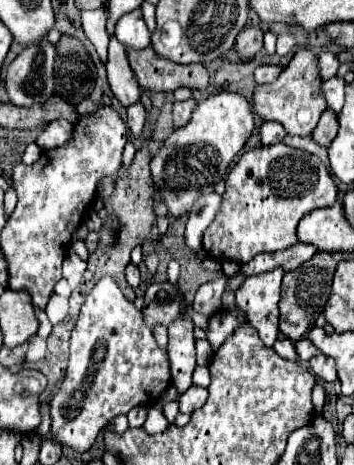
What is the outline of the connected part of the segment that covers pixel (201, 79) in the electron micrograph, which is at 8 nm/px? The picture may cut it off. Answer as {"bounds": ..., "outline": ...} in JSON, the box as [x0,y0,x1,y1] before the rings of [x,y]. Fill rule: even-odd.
{"bounds":[128,46,208,92],"outline":[[[150,46],[146,50],[130,50],[128,58],[138,84],[146,90],[174,92],[176,88],[208,88],[208,72],[200,64],[176,66],[174,62],[164,62],[162,58],[156,58],[156,54],[152,54]]]}

